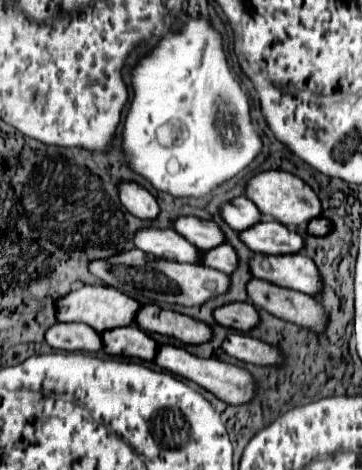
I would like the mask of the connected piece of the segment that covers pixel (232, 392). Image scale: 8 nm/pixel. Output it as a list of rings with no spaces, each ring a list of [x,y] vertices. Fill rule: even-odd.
[[[159,344],[157,346],[157,354],[155,354],[155,364],[171,374],[183,376],[203,388],[207,388],[209,392],[213,392],[215,396],[219,396],[221,400],[229,402],[229,404],[245,404],[255,396],[255,382],[249,376],[247,370],[219,362],[215,358],[197,358],[193,354],[189,354],[185,348],[177,348],[173,344]]]

